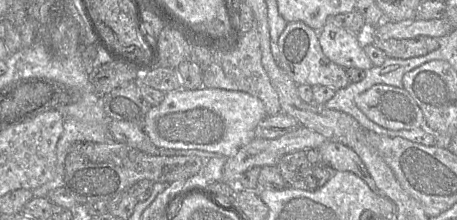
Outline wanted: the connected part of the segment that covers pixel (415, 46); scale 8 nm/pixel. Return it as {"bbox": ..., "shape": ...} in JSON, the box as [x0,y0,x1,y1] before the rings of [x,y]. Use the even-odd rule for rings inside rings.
{"bbox":[363,35,439,59],"shape":[[[369,35],[363,38],[365,44],[373,44],[384,51],[388,58],[408,59],[426,55],[439,47],[438,38],[418,36],[410,39],[378,39]]]}

